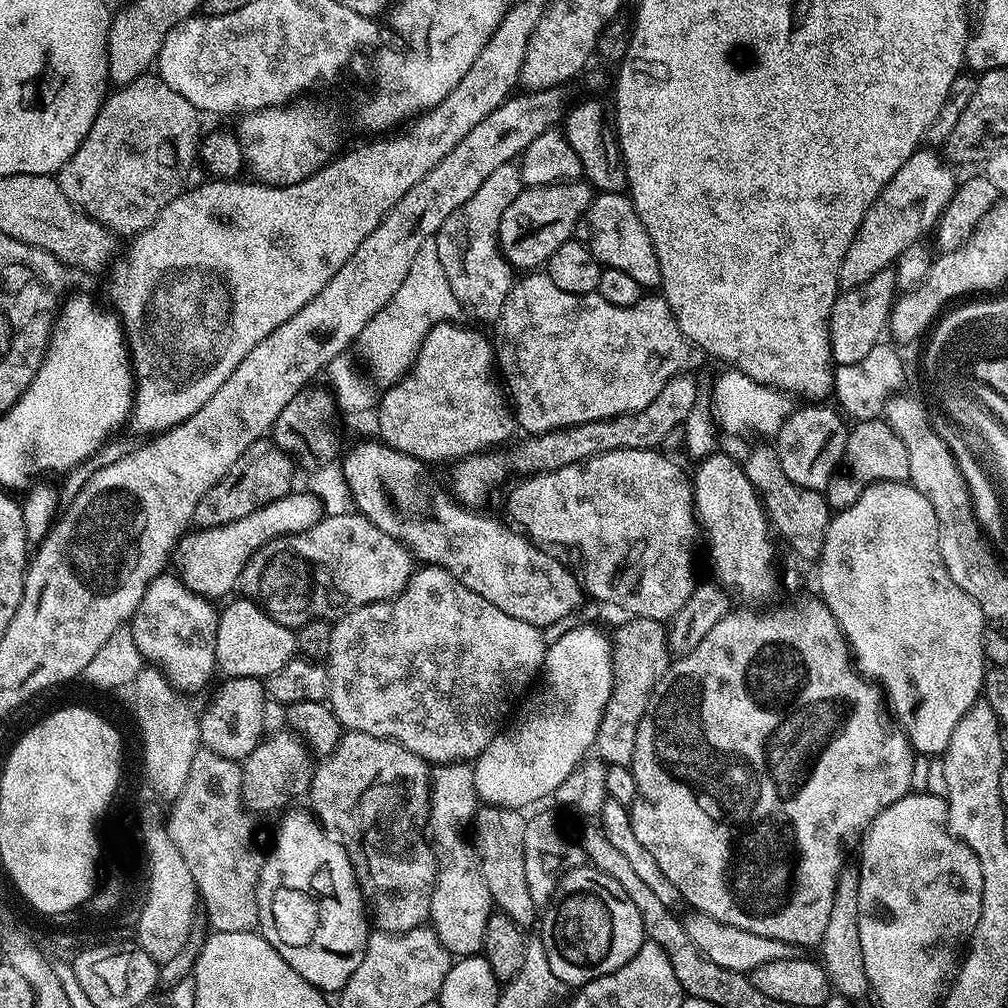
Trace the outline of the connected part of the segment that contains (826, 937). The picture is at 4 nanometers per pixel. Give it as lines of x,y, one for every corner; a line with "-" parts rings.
846,866
840,871
838,886
834,890
834,906
830,908
830,919
826,922
826,934
822,934
818,945
819,963
828,976
829,985
852,1000
860,1000
869,995
866,962
862,958
862,938
858,934
858,890
860,889
860,870
856,866

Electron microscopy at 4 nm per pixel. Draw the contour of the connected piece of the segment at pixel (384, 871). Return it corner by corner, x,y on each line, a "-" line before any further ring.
345,731
343,735
341,735
340,740
333,752
328,756
323,757
323,759
321,759
319,763
315,765
314,771
312,773
312,781
310,782
310,786
308,787
308,791
306,793
306,800
309,800
309,802
312,803
312,805
310,805
310,811
312,815
320,821
320,827
323,828
324,831
328,833
328,835
336,837
336,839
339,840
341,846
343,846
343,848
348,851
348,857
352,863
352,869
356,871
356,881
358,881
360,884
360,893
364,896
364,902
367,911
370,913
375,927
381,932
409,932
410,930
421,927
421,925
423,925
425,921
427,921
430,917
430,902
432,901
432,895
434,894
434,882
436,881
436,851
432,849
430,836
426,831
428,827
428,809
432,807
432,773
430,771
430,765
428,761
423,760
423,758
418,754
414,754
410,750
406,750
403,746
401,746
401,744
394,742
393,740
378,738
374,734
362,734
361,732

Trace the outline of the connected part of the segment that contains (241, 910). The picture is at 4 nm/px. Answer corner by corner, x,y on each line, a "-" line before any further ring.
201,746
190,765
186,784
170,806
172,813
166,816
166,827
170,838
174,838
174,846
178,846
178,851
182,853
190,874
194,874
196,891
202,903
202,912
208,916
209,929
212,932
257,931
260,919
256,891
265,853
256,849
256,840
252,837
253,817
246,811
242,798
241,765

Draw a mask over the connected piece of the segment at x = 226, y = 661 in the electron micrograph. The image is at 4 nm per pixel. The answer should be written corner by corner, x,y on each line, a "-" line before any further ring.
247,598
239,599
226,605
219,613
216,663
219,671
224,671
225,677
266,678
282,670
282,666
286,666
286,662
290,662
297,655
295,631
274,622
274,618
263,612
259,604

